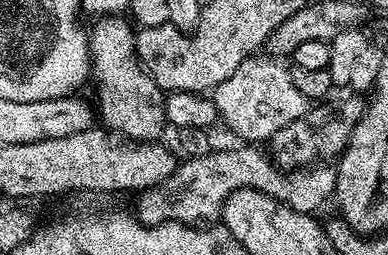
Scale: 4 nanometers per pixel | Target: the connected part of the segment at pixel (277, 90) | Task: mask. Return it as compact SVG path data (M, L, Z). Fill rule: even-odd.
M255 53L245 59L240 69L236 69L232 77L228 77L228 81L220 81L220 85L212 91L219 120L224 124L238 119L234 131L242 138L239 140L249 141L254 145L261 144L261 139L262 142L268 141L272 133L284 129L284 125L292 125L292 121L296 121L296 117L304 117L308 109L304 93L300 93L300 89L296 89L292 82L290 67L277 58L261 59L262 57Z

